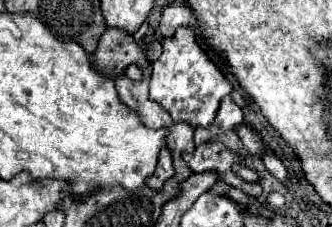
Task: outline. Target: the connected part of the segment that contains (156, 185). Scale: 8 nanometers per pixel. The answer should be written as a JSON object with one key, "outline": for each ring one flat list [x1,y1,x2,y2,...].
{"outline":[[165,148,165,150,161,150,159,162,157,162,157,170,155,170,153,178,149,178,147,186,149,186,149,188,153,188,153,190,163,190,163,184,165,184,165,180,169,180,173,174,175,174,175,170,173,170,171,152]]}

